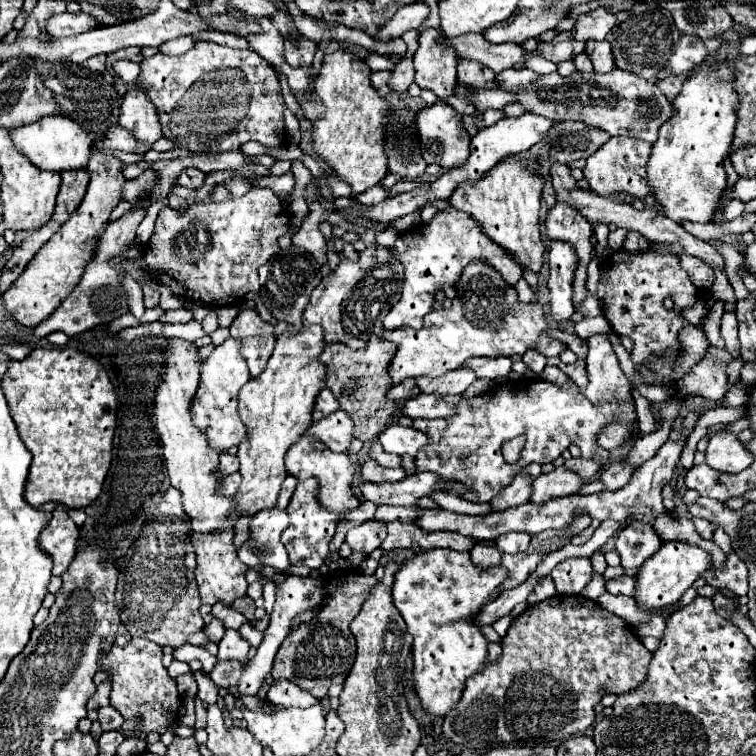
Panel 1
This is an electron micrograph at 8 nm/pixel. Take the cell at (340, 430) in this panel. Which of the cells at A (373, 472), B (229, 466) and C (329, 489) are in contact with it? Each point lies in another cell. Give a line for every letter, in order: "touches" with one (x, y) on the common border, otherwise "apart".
A: apart
B: apart
C: touches (323, 444)

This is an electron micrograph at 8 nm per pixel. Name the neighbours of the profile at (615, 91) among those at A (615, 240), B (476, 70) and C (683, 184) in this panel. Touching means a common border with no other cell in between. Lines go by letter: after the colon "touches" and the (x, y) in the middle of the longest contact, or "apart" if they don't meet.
A: apart
B: touches (497, 81)
C: touches (664, 123)

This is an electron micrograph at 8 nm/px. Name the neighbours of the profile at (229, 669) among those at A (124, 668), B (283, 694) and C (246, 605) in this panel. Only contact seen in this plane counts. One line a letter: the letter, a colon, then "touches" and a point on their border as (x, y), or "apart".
A: apart
B: apart
C: apart

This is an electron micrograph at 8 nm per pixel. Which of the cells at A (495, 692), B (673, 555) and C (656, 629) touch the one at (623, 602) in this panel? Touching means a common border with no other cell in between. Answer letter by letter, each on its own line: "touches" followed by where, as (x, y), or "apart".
A: touches (614, 614)
B: touches (637, 605)
C: touches (645, 622)

